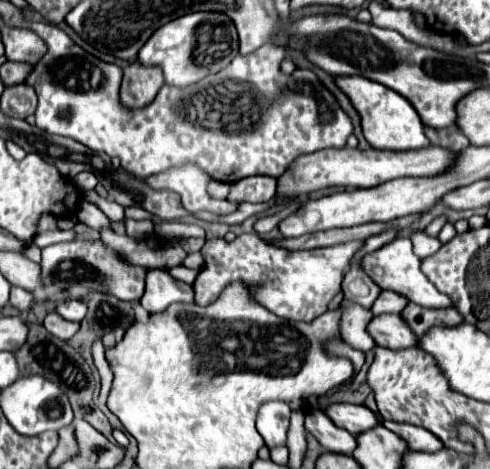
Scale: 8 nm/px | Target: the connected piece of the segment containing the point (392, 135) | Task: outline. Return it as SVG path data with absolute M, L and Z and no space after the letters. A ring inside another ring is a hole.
M335 77L335 85L349 97L351 105L361 117L361 129L367 143L375 149L391 149L391 151L407 151L407 149L421 149L427 147L429 141L425 137L425 127L413 109L413 105L401 97L399 93L391 91L385 85L369 81L365 77Z

